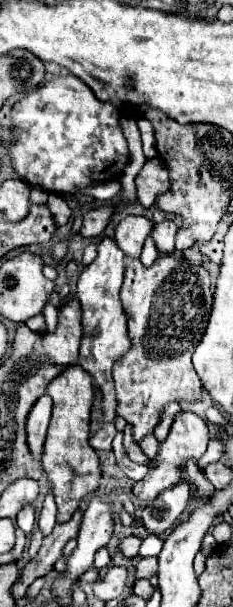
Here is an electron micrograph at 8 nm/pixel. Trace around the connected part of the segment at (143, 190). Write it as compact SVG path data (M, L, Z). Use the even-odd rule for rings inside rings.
M159 157L147 159L147 163L143 165L143 169L135 177L135 185L137 185L137 199L147 209L155 203L155 199L163 191L169 189L167 171L165 171L165 165L161 163Z

